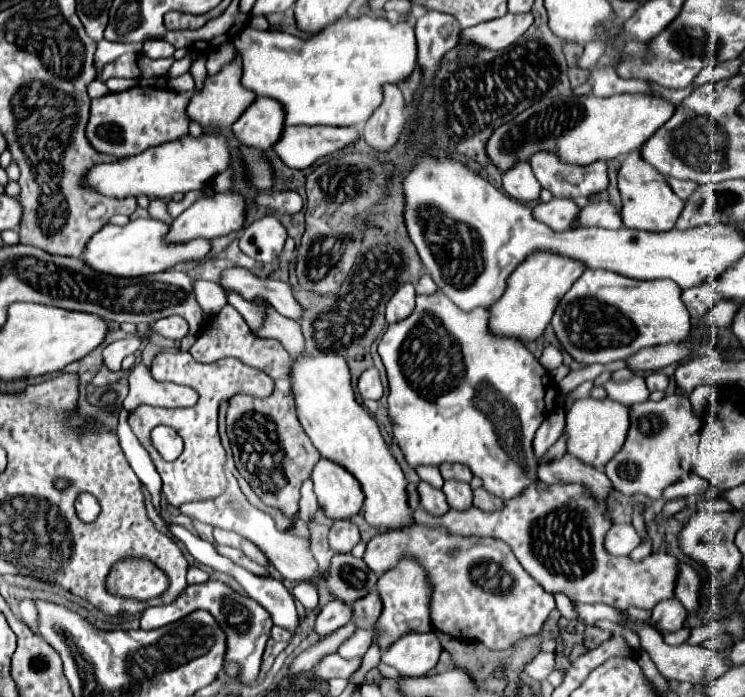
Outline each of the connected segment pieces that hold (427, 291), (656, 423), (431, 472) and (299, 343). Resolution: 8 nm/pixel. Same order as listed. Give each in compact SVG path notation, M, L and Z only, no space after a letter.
M423 275L423 277L419 279L419 283L415 285L415 289L417 289L417 293L421 293L421 295L431 295L431 293L437 291L437 285L433 283L433 279L431 279L429 275Z
M667 393L661 401L647 399L643 403L635 403L629 407L629 411L631 411L631 425L629 425L625 445L605 465L605 475L611 479L613 487L617 491L621 491L623 495L629 495L629 497L645 495L649 499L661 499L665 487L679 481L683 475L687 476L689 473L693 473L693 467L697 465L697 457L699 457L699 445L701 445L699 431L701 431L703 421L693 415L689 399L675 395L675 393Z
M417 467L417 473L419 473L421 481L431 483L431 487L435 487L435 489L441 489L443 483L445 483L437 467Z
M271 307L267 309L263 329L259 329L255 335L279 339L283 343L283 347L289 351L289 355L295 357L295 359L305 355L305 339L303 339L303 333L301 333L301 325L295 323L293 319L279 315Z

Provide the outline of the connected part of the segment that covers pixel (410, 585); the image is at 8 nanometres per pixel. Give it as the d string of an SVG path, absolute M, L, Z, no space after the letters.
M401 559L395 569L389 569L387 573L383 573L379 577L377 591L383 601L383 611L373 627L373 643L377 643L381 651L391 647L391 643L395 643L403 633L411 633L411 631L427 633L433 629L429 621L427 577L425 577L425 571L413 559Z

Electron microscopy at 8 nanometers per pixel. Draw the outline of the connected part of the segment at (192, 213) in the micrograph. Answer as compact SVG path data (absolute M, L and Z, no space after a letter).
M215 193L209 199L201 199L193 203L187 211L183 211L171 225L165 235L167 243L187 243L191 239L213 239L219 235L227 235L233 231L239 231L245 217L245 201L241 195L233 193Z

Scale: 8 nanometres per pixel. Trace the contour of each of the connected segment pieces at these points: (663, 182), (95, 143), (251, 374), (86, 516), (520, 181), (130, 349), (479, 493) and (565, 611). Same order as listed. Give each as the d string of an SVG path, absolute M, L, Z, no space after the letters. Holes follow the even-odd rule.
M633 151L625 157L619 169L619 193L623 201L621 217L623 225L629 229L641 231L669 231L675 227L685 203L671 191L667 177L663 177L657 169L653 169L643 157L641 151Z
M137 85L121 93L107 93L99 99L93 99L89 123L85 129L87 141L99 153L113 157L129 157L149 147L181 139L183 135L187 135L189 127L185 107L191 95L193 91L177 93L173 89Z
M177 351L177 353L159 353L153 359L153 365L157 369L151 369L151 377L155 381L171 381L171 383L195 383L195 391L199 393L199 401L193 407L185 409L163 409L163 407L149 407L139 405L137 409L129 411L127 423L141 441L141 445L149 451L155 467L162 479L161 491L171 507L181 507L183 503L191 501L203 501L203 499L215 499L219 497L225 487L225 449L221 445L219 433L217 433L217 411L219 403L225 397L233 397L235 393L249 393L255 397L267 397L273 391L273 381L267 373L257 371L253 367L247 367L239 359L225 357L215 363L197 363L189 353ZM158 425L173 427L185 441L185 449L179 455L177 461L167 462L161 459L157 449L151 443L151 431Z
M91 493L79 495L77 501L75 501L75 509L77 509L77 515L79 515L81 521L93 521L101 511L97 499Z
M517 163L513 169L507 171L507 175L503 173L503 189L515 201L533 203L533 201L539 199L541 185L539 185L539 181L533 175L531 165Z
M129 335L127 339L119 339L103 349L103 361L105 367L111 371L121 371L121 361L125 355L135 353L141 347L141 337L139 335Z
M475 489L473 491L473 505L479 507L481 511L487 511L487 513L493 513L493 511L499 511L503 507L503 501L501 499L495 499L493 495L489 495L485 489Z
M558 593L554 594L556 601L556 607L561 613L561 616L565 617L568 620L576 620L577 613L572 604L572 601L564 594Z

